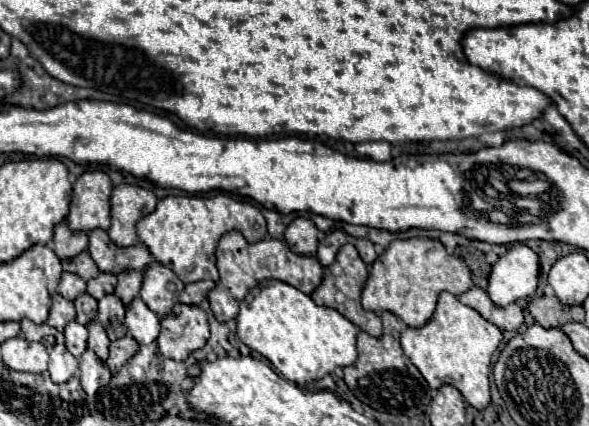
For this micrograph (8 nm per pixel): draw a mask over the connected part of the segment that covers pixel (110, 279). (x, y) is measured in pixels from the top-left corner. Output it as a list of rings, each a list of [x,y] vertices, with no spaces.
[[[101,273],[99,277],[87,281],[87,293],[99,301],[101,297],[113,293],[115,291],[115,285],[117,285],[117,277],[115,275]]]

